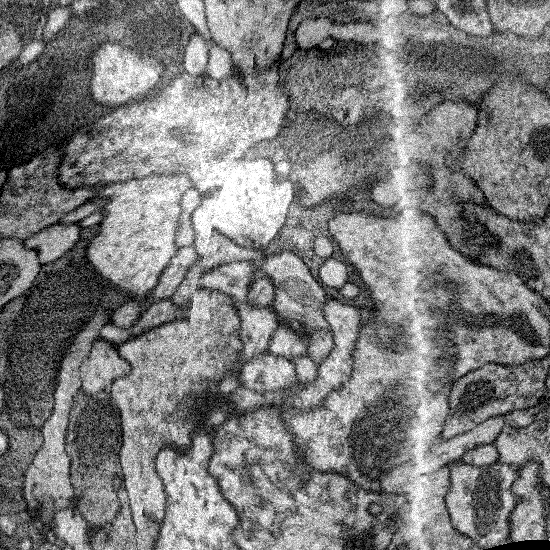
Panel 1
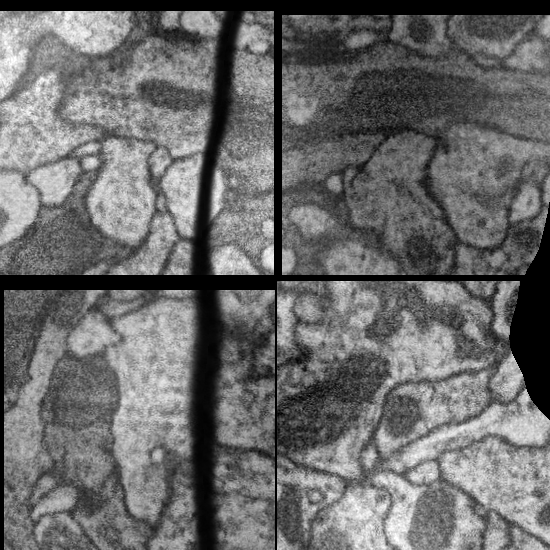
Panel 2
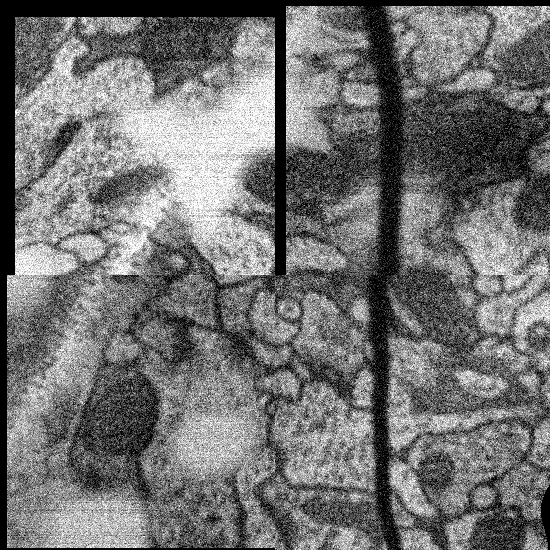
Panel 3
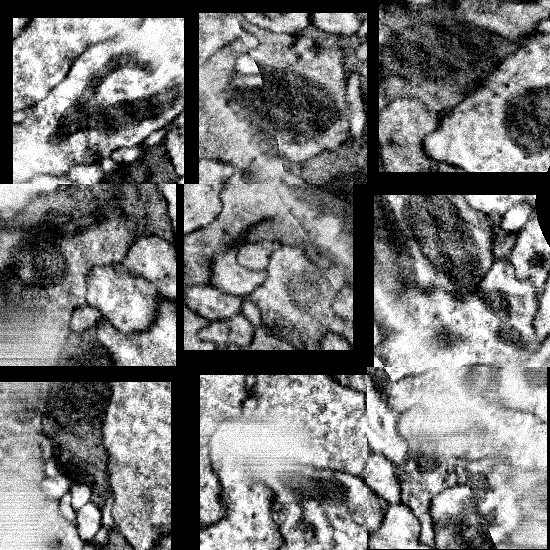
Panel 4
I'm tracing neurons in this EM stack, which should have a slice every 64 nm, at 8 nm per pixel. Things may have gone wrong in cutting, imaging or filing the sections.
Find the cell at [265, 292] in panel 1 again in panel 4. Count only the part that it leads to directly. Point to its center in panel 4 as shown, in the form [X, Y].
[251, 256]

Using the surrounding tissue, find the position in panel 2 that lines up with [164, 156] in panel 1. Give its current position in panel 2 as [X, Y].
[136, 113]

